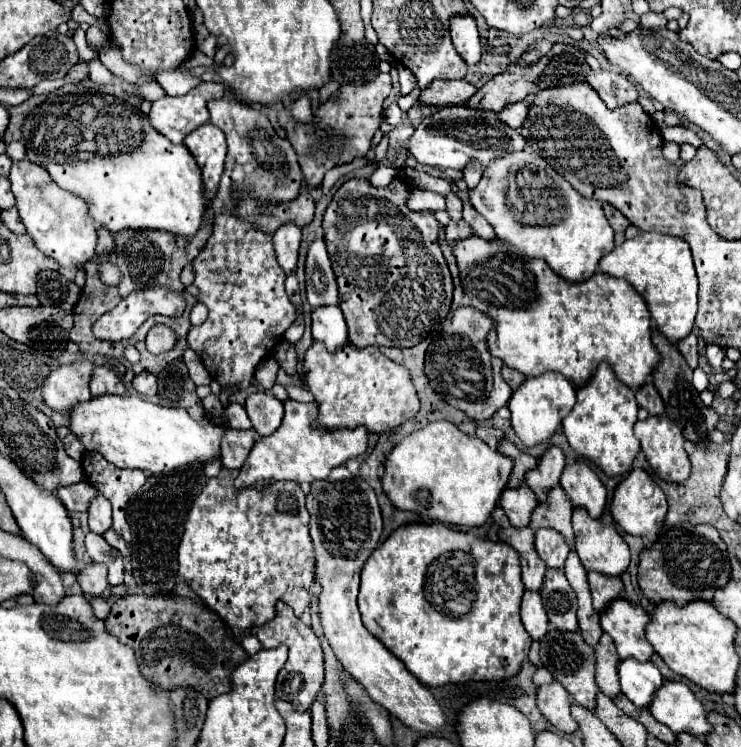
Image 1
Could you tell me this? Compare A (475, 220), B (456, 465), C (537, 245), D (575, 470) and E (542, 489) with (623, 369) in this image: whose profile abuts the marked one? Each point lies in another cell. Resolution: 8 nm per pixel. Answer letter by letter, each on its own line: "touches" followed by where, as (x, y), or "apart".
A: touches (483, 237)
B: apart
C: touches (544, 261)
D: apart
E: apart

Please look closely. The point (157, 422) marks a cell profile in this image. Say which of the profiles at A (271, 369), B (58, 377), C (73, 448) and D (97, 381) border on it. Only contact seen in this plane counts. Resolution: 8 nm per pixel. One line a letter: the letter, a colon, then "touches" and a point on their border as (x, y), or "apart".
A: apart
B: touches (77, 403)
C: touches (77, 437)
D: touches (110, 394)

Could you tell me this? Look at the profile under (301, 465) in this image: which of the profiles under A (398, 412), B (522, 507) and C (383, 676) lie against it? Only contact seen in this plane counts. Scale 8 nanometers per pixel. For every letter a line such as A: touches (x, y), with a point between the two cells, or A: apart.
A: touches (337, 427)
B: apart
C: touches (328, 474)

